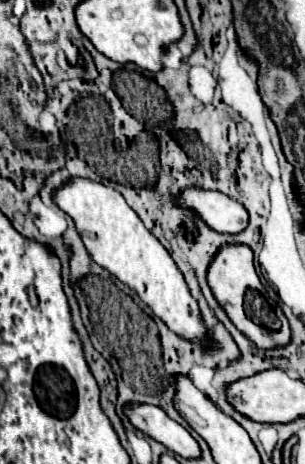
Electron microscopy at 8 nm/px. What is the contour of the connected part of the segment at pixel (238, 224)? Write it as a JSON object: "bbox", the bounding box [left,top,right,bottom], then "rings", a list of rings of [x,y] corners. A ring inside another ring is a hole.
{"bbox":[176,187,248,233],"rings":[[[188,187],[176,195],[176,207],[196,211],[218,233],[240,233],[248,225],[246,209],[220,191]]]}

